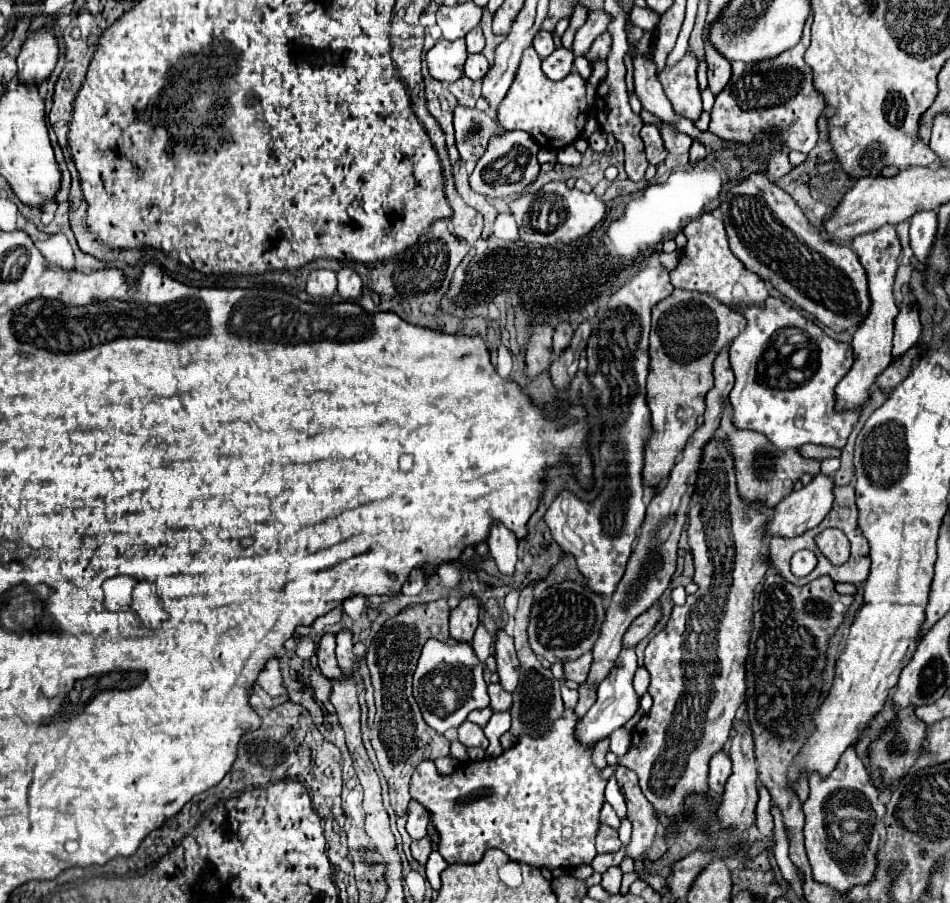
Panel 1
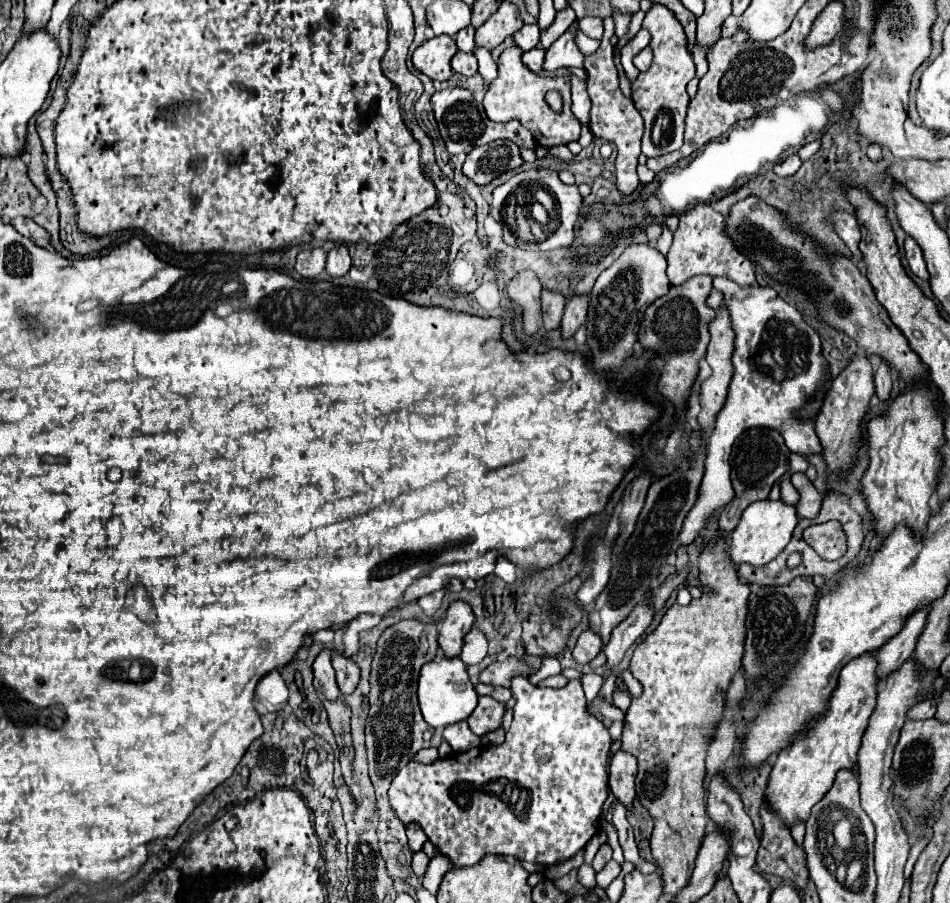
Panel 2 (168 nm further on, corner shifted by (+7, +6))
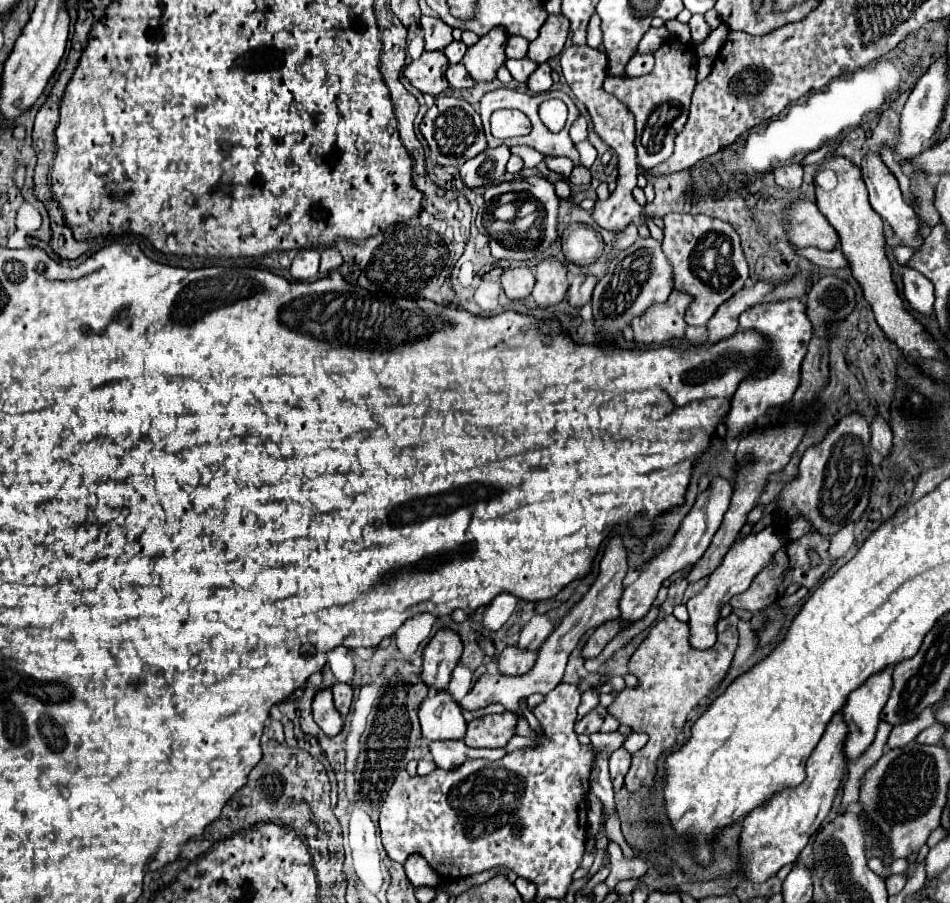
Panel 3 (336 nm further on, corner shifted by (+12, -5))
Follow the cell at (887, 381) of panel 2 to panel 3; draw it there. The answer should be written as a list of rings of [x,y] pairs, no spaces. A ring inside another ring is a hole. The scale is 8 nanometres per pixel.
[[[873,417],[873,423],[871,423],[871,443],[873,443],[873,447],[881,455],[887,455],[889,449],[891,449],[891,439],[893,439],[893,433],[891,433],[889,423],[885,423],[883,417]]]

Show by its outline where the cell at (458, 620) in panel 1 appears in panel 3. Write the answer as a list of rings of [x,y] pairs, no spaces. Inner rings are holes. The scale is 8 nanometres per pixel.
[[[445,627],[441,629],[423,651],[423,671],[421,679],[433,689],[447,689],[451,671],[459,663],[463,643],[457,631]]]

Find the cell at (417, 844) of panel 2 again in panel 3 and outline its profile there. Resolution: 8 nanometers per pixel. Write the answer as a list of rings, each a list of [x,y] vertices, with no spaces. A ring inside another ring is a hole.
[[[411,855],[411,859],[405,861],[405,871],[407,871],[409,881],[415,887],[423,887],[423,885],[437,887],[437,883],[439,883],[439,875],[419,855]]]

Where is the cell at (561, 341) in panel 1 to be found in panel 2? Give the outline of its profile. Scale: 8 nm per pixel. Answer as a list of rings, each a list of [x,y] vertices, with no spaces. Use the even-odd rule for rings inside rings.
[[[542,290],[542,316],[544,316],[544,328],[546,330],[554,330],[560,326],[562,314],[564,314],[564,304],[566,298],[560,292],[552,292],[552,290]]]

